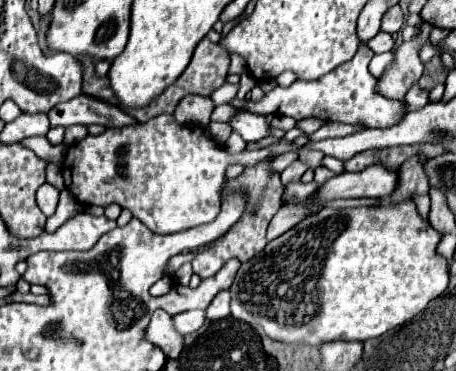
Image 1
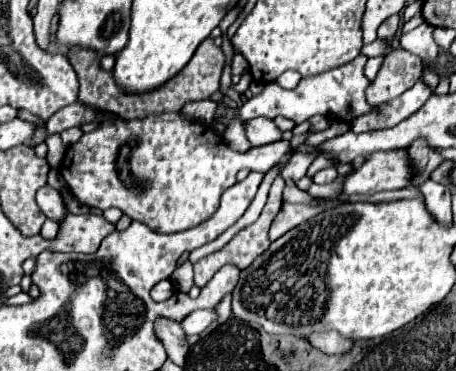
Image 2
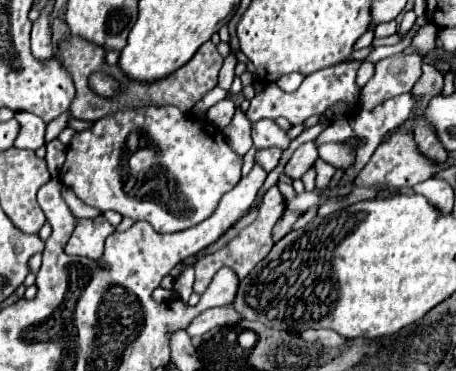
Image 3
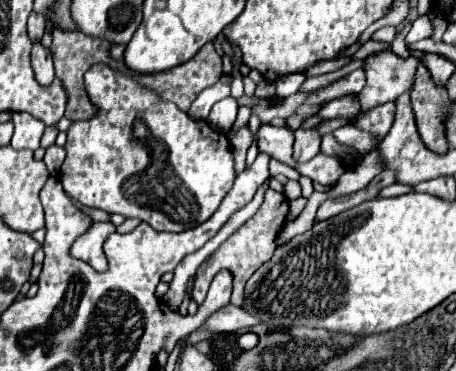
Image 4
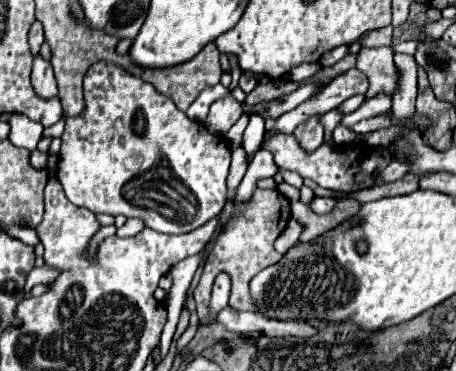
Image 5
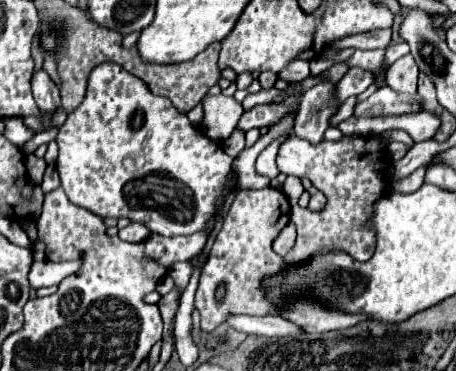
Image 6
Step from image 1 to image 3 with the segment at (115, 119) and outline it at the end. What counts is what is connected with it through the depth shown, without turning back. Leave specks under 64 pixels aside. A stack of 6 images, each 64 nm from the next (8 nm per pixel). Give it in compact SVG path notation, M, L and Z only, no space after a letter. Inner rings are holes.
M64 112L60 118L52 120L52 122L46 126L46 142L48 142L48 140L54 140L54 138L64 130L66 120L70 120L70 114L68 114L68 112Z

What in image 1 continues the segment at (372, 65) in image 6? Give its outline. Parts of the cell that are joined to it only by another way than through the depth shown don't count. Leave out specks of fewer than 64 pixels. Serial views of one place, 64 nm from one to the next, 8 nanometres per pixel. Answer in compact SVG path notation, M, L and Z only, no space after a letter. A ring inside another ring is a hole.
M426 22L420 24L420 36L400 44L394 50L394 62L384 70L384 74L378 78L376 92L382 96L388 96L392 100L402 100L404 94L416 84L422 76L424 64L418 58L418 50L424 42L430 38L430 26Z

